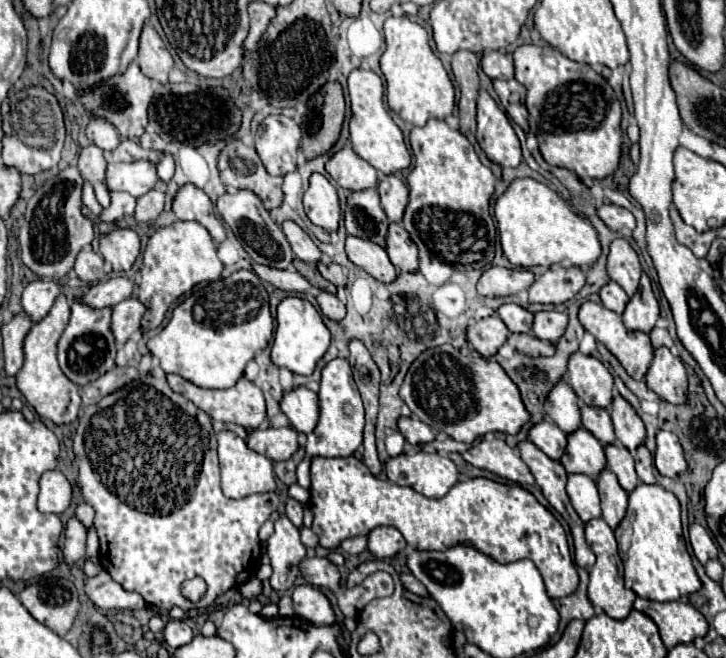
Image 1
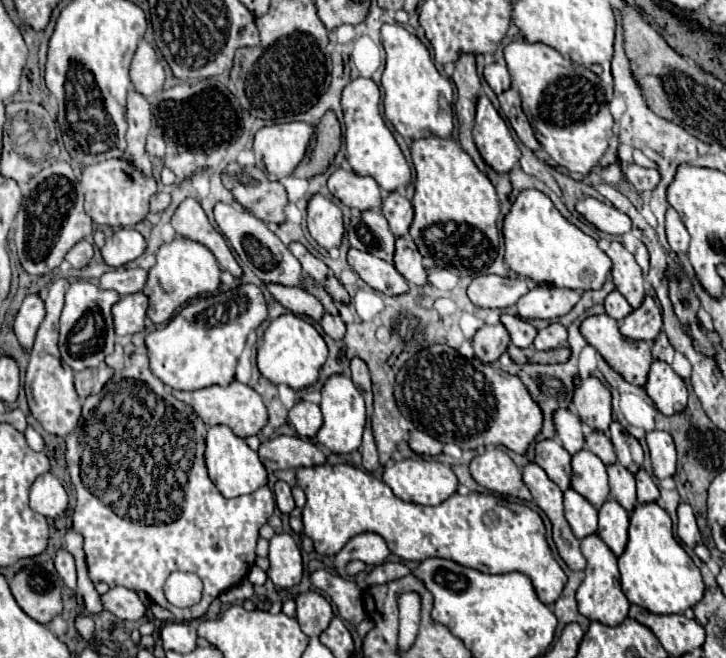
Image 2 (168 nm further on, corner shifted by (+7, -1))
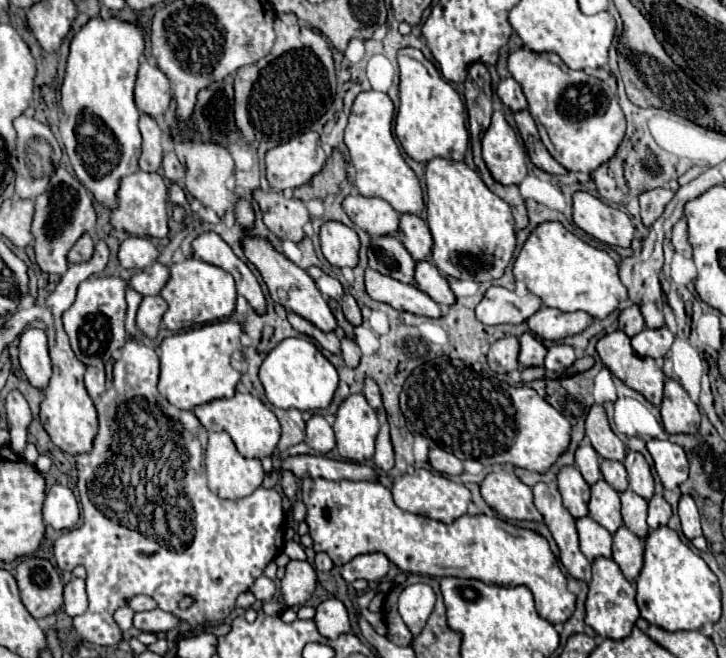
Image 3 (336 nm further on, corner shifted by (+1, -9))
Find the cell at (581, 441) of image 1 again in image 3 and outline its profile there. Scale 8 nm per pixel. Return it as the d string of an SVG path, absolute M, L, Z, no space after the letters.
M600 479L596 485L592 485L590 517L596 523L600 523L602 527L606 527L610 533L616 533L622 525L620 495L604 479Z

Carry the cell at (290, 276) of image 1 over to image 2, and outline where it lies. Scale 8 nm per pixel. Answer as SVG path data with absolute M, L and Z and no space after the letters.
M268 283L266 289L274 295L274 299L278 303L282 303L288 311L296 313L296 315L308 315L312 317L314 321L320 321L322 313L324 313L324 307L322 303L310 295L306 289L302 287L286 287L286 285L280 285L280 283Z

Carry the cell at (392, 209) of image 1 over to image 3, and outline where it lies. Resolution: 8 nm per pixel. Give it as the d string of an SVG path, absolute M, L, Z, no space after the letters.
M400 215L400 229L398 229L398 239L402 245L412 253L416 261L424 261L432 253L432 235L424 219L418 215Z

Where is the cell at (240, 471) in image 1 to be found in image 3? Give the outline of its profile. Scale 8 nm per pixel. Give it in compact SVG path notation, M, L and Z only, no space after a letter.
M210 433L208 445L206 445L206 475L208 475L208 487L214 495L222 499L240 499L250 495L254 489L262 485L264 469L258 459L246 459L238 453L234 441L228 433Z

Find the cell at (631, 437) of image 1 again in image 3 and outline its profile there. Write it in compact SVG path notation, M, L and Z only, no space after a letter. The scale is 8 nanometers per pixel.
M628 451L626 459L624 459L624 467L628 471L630 489L636 495L644 497L644 499L652 499L652 495L654 495L654 479L652 479L650 465L646 463L646 459L636 451Z

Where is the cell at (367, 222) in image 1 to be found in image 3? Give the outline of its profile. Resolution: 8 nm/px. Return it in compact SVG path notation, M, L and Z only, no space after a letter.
M392 235L372 239L372 249L368 249L370 269L388 275L400 283L416 285L414 267L416 261L406 251L406 247Z

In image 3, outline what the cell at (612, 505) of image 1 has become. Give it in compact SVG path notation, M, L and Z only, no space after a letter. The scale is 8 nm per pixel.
M620 527L614 533L614 545L612 545L612 559L620 565L624 577L634 583L644 559L644 541L630 533L626 527Z

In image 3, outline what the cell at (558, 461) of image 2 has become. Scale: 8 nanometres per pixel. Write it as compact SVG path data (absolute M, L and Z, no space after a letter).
M564 467L558 475L558 489L564 501L564 507L574 519L588 515L590 485L584 481L582 473L576 467Z

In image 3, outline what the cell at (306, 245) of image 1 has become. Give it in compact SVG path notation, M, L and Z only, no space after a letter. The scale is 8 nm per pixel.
M310 267L310 269L308 269L308 273L310 273L310 277L316 281L316 285L318 285L318 289L322 291L322 295L324 295L324 297L340 301L340 297L344 295L344 287L340 285L340 281L338 281L338 279L334 279L334 277L326 275L326 273L324 273L324 271L320 271L318 267Z

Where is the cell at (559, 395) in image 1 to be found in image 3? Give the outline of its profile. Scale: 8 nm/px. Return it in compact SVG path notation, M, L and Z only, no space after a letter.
M584 441L584 445L580 445L580 449L576 451L576 467L578 467L578 471L582 473L582 477L586 479L588 485L594 485L602 477L600 457L592 449L592 445L588 445L588 441Z

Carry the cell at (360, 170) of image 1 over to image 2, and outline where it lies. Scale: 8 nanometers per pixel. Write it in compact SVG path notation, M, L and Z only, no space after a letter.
M342 167L330 175L328 189L334 197L352 209L374 209L382 205L380 187L372 177L346 171Z

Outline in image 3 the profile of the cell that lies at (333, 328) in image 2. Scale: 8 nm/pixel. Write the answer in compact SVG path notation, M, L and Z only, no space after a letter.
M340 335L340 343L342 343L342 359L344 359L344 363L354 369L360 363L360 357L362 357L360 347L356 345L356 341L348 339L346 335Z

